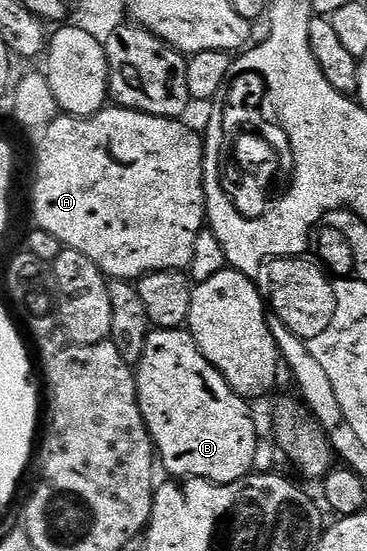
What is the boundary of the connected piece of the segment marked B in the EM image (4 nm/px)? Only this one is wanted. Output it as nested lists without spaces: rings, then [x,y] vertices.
[[[179,328],[177,330],[159,330],[151,329],[148,340],[144,344],[144,356],[138,362],[136,367],[136,377],[138,379],[138,403],[140,412],[144,416],[146,431],[150,434],[150,439],[154,441],[154,449],[157,457],[160,459],[160,466],[167,470],[167,475],[173,476],[178,480],[187,478],[204,478],[208,482],[235,482],[246,477],[254,470],[254,461],[256,460],[256,448],[260,441],[258,435],[258,426],[254,423],[254,414],[250,411],[251,403],[245,398],[241,398],[230,385],[220,376],[220,372],[200,352],[196,340],[190,335],[189,329]]]

